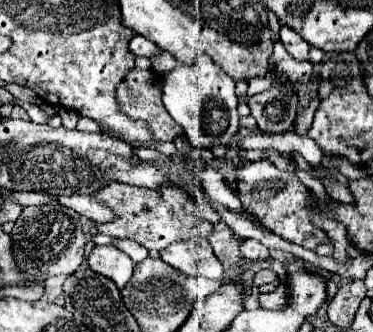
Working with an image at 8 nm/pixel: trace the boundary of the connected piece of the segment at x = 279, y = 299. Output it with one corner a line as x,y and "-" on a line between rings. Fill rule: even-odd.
281,283
275,291
271,291
271,293
261,293
261,295
259,295
259,305
261,305
263,309
279,309
279,307
283,305
283,299
287,299
283,287
285,287
285,285

